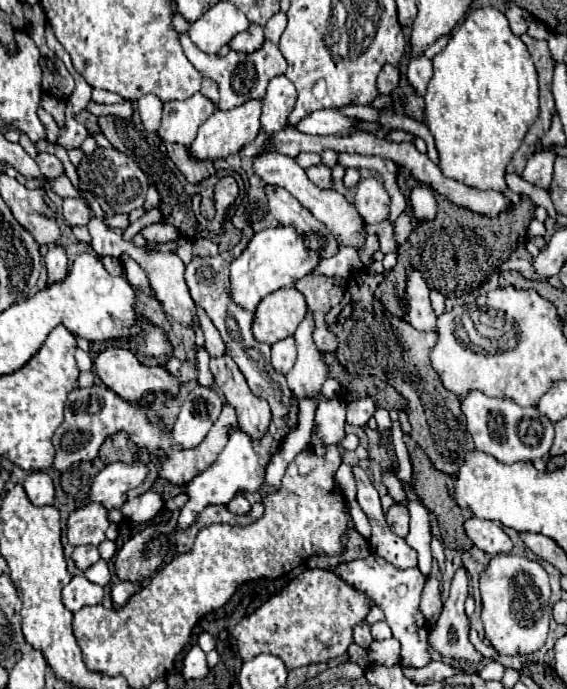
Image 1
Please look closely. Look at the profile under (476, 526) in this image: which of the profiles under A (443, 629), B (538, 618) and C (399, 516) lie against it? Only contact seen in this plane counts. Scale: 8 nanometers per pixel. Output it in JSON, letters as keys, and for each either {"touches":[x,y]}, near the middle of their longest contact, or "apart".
{"A":"apart","B":{"touches":[501,552]},"C":"apart"}

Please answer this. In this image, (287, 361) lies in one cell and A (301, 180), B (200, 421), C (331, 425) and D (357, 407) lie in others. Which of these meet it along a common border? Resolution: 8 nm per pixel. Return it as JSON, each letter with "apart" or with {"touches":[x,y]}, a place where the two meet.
{"A":"apart","B":"apart","C":"apart","D":"apart"}

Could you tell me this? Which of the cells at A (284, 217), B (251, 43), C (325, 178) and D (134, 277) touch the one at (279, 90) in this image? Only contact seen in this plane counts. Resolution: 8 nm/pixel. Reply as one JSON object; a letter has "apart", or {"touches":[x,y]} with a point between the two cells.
{"A":"apart","B":"apart","C":"apart","D":"apart"}

